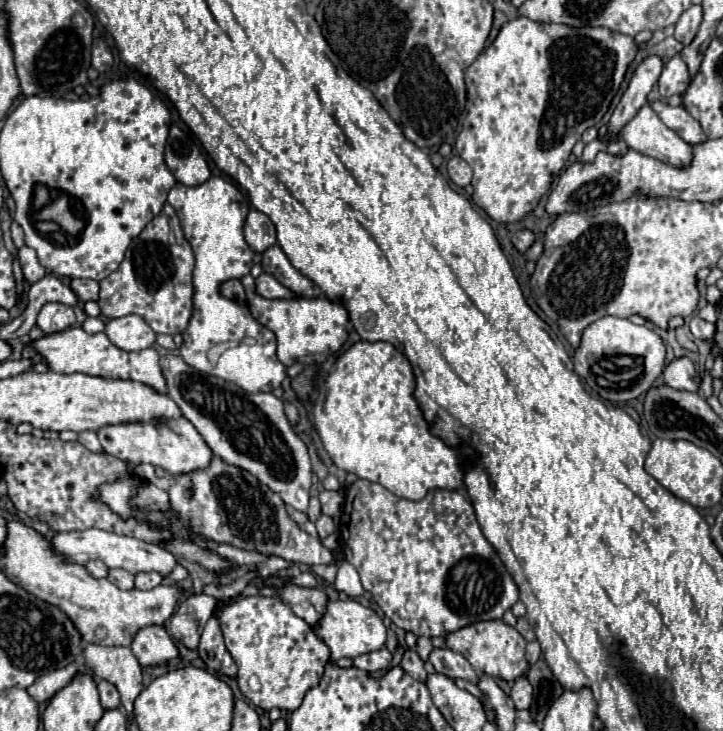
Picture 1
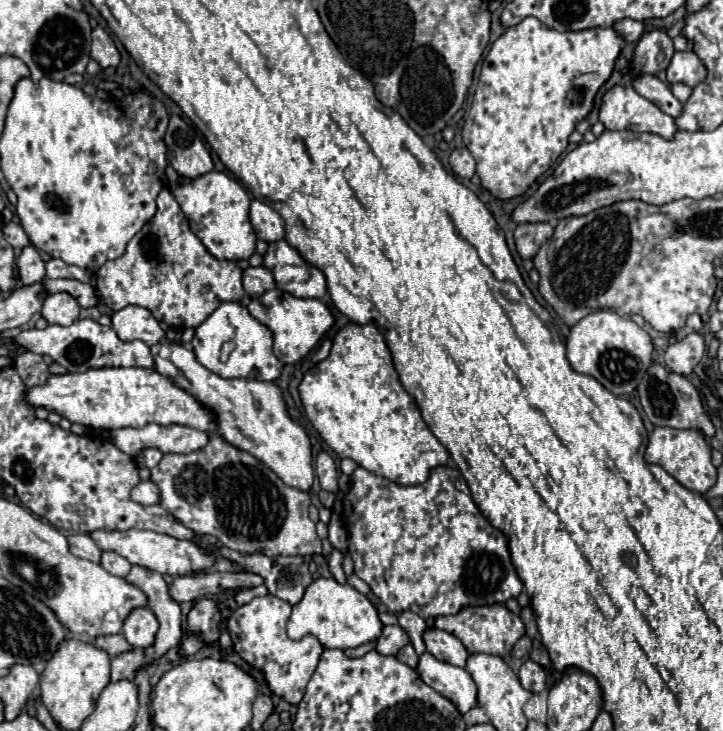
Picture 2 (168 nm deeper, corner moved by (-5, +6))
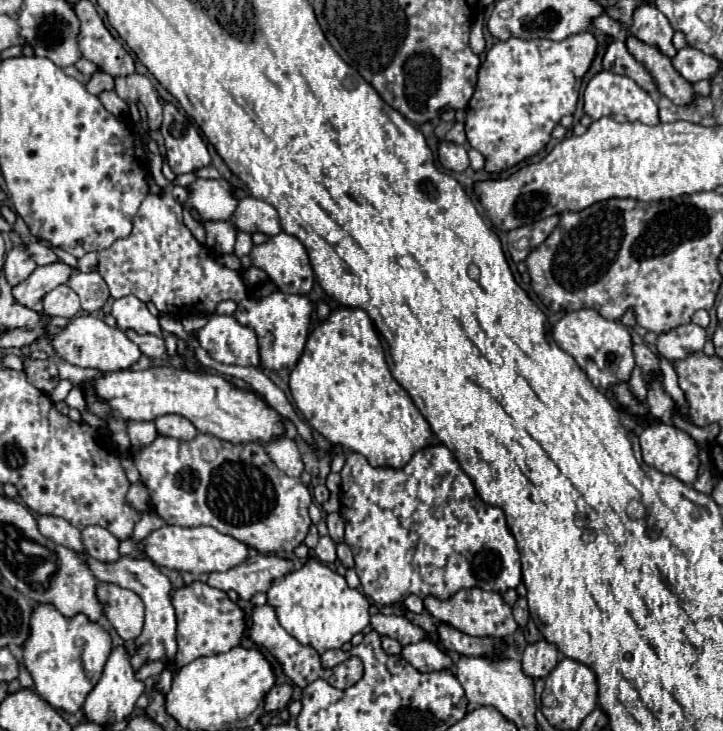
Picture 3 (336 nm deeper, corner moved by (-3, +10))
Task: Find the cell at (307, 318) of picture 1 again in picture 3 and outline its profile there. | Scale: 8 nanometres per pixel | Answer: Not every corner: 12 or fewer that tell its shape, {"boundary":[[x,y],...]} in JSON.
{"boundary":[[278,290],[242,300],[234,318],[256,332],[264,370],[292,368],[312,302]]}

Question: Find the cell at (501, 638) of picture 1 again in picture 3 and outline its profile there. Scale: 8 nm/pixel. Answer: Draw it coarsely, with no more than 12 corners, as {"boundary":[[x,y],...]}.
{"boundary":[[498,592],[424,598],[440,622],[470,636],[506,638],[518,628]]}

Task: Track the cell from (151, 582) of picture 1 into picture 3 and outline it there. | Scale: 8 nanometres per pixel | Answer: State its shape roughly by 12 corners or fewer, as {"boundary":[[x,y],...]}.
{"boundary":[[76,554],[100,582],[142,598],[146,624],[130,656],[172,670],[176,616],[170,580],[150,560]]}

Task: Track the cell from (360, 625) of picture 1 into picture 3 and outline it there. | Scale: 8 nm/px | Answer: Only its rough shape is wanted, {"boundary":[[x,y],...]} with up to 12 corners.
{"boundary":[[310,558],[266,602],[322,654],[370,624],[370,602]]}

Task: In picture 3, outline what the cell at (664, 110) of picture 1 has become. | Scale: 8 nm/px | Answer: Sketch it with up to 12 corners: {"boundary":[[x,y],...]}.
{"boundary":[[608,36],[604,70],[636,80],[646,92],[656,90],[652,76],[634,60],[626,44]]}

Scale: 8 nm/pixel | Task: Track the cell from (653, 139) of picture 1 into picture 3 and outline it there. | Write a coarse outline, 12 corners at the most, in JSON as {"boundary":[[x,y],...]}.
{"boundary":[[590,78],[584,112],[658,124],[658,106],[632,78]]}

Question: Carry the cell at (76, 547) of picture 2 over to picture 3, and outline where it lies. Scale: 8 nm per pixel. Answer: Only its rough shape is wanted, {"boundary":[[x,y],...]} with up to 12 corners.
{"boundary":[[42,514],[38,530],[56,544],[84,550],[80,530],[64,518]]}

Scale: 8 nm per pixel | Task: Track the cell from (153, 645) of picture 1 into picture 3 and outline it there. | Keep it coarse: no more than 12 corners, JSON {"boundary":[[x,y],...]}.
{"boundary":[[98,582],[104,616],[124,640],[140,636],[144,602],[138,594]]}

